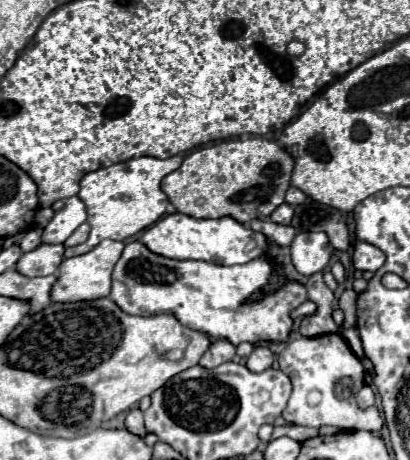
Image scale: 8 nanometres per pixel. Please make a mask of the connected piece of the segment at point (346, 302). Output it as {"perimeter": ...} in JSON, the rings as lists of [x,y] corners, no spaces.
{"perimeter":[[[347,289],[340,297],[340,310],[344,312],[344,324],[354,326],[356,324],[358,294],[353,289]]]}

